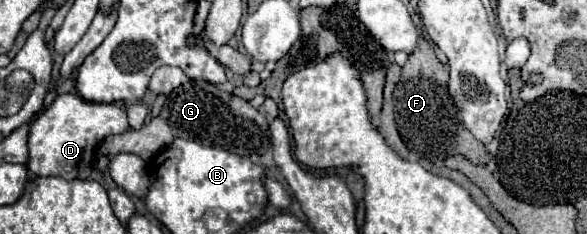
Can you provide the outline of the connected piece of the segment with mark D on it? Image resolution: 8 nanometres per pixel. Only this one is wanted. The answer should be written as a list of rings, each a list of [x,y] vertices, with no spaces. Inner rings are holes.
[[[57,95],[29,127],[27,169],[37,177],[57,175],[63,179],[87,179],[93,169],[97,145],[115,133],[129,129],[127,113],[115,103],[91,103],[79,95]]]

